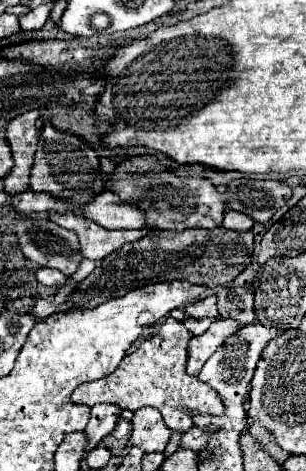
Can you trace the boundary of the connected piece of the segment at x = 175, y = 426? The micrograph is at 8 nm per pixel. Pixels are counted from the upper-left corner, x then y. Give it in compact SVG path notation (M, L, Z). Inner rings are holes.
M167 318L161 324L161 334L155 334L153 338L145 340L133 354L127 354L119 368L97 382L81 384L73 392L73 400L77 404L95 406L99 402L107 404L119 404L121 408L139 410L143 406L153 406L163 414L165 424L173 432L185 432L193 428L193 418L189 412L203 412L221 416L223 404L219 396L215 396L215 390L211 390L207 384L199 382L195 376L189 376L185 372L185 360L187 360L187 342L191 340L191 332L183 326L183 322L175 318Z

